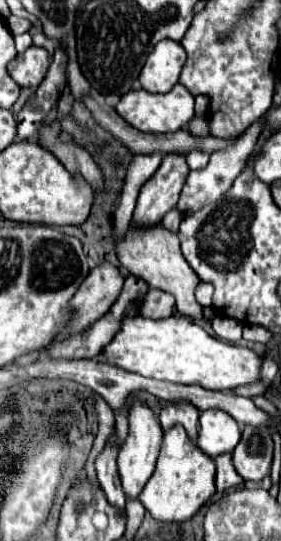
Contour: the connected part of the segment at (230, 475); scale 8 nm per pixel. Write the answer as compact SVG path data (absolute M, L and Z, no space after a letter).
M220 454L214 458L216 464L216 488L218 492L226 492L230 488L236 488L244 480L238 476L238 472L232 466L232 456L230 454Z

